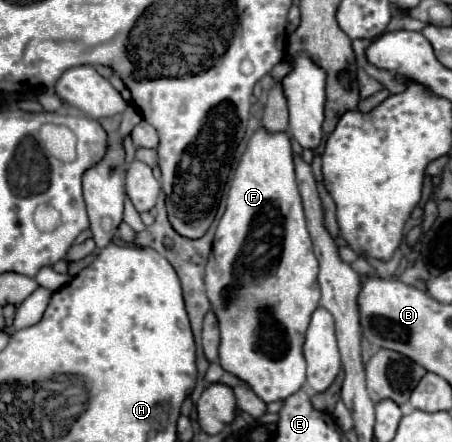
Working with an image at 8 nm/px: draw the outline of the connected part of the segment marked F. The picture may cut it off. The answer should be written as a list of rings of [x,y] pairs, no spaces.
[[[265,127],[257,129],[249,143],[247,149],[239,161],[239,167],[235,171],[231,189],[229,189],[229,197],[227,197],[227,209],[225,215],[219,221],[217,233],[215,233],[215,241],[213,241],[213,251],[211,251],[211,259],[207,263],[207,273],[205,273],[205,289],[207,289],[207,297],[211,301],[211,309],[219,321],[219,331],[221,331],[221,343],[219,343],[219,365],[229,371],[231,375],[239,377],[241,381],[245,381],[253,393],[265,401],[283,401],[285,397],[293,395],[297,389],[301,389],[305,385],[305,359],[301,353],[301,345],[305,341],[305,331],[307,325],[311,321],[311,313],[319,307],[319,285],[317,285],[317,259],[313,253],[313,245],[311,245],[311,237],[307,233],[305,227],[305,215],[303,215],[303,205],[301,205],[301,195],[297,189],[297,181],[295,181],[295,159],[293,159],[293,151],[291,151],[291,141],[287,133],[269,133]]]

